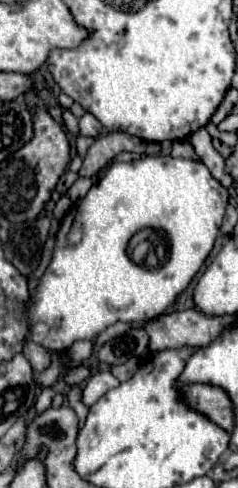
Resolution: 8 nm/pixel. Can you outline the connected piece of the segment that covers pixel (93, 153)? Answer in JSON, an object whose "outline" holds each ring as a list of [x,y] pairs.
{"outline":[[[107,133],[105,137],[99,137],[91,143],[87,149],[87,155],[83,159],[83,167],[79,169],[79,177],[91,177],[95,175],[109,159],[113,159],[121,151],[133,151],[133,153],[145,153],[147,143],[141,139],[133,139],[125,133]]]}

